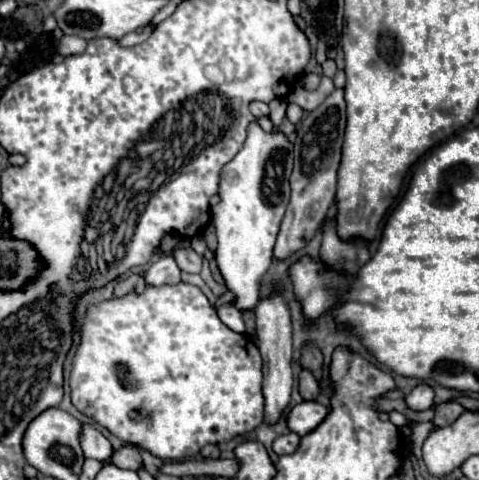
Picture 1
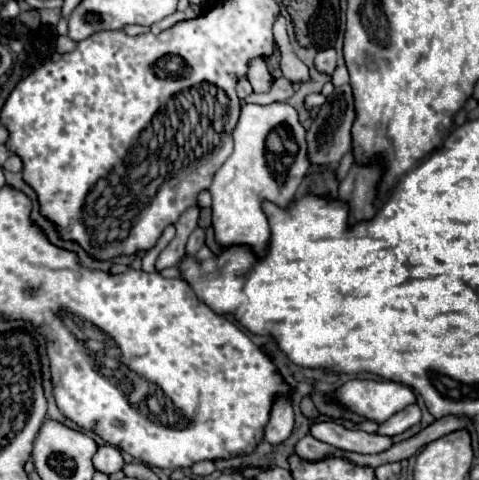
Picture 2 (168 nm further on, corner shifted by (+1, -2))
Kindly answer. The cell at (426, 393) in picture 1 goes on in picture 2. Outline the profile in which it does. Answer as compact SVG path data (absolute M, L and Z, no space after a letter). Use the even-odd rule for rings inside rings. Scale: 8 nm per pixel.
M411 404L411 406L407 406L405 410L401 410L401 412L397 412L395 416L391 416L387 422L379 424L379 428L377 428L375 434L395 436L395 434L401 434L401 432L405 432L407 428L419 424L419 420L421 420L421 410L419 410L417 404Z

